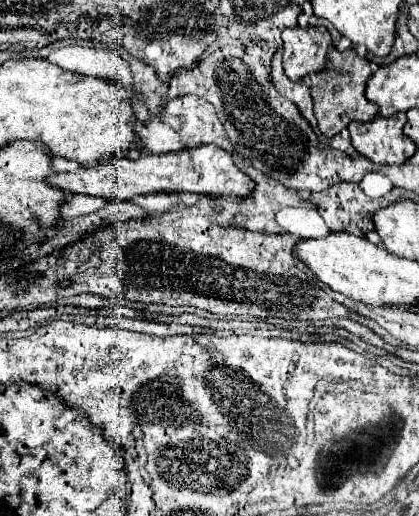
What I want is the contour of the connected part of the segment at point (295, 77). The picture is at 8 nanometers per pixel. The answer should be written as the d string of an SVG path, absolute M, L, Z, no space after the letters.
M291 27L283 31L283 69L291 81L299 81L313 71L321 71L331 47L325 27Z

